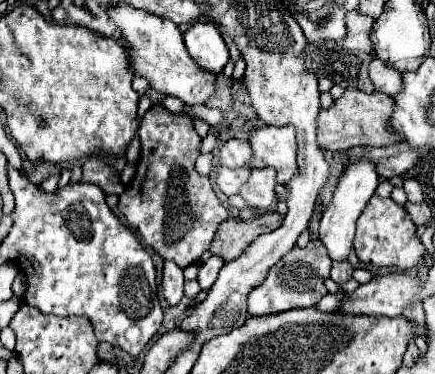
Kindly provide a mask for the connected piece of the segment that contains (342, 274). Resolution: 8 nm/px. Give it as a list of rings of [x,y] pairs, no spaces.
[[[333,261],[333,269],[331,269],[331,279],[339,285],[343,285],[345,281],[349,281],[353,277],[355,267],[349,261]]]

